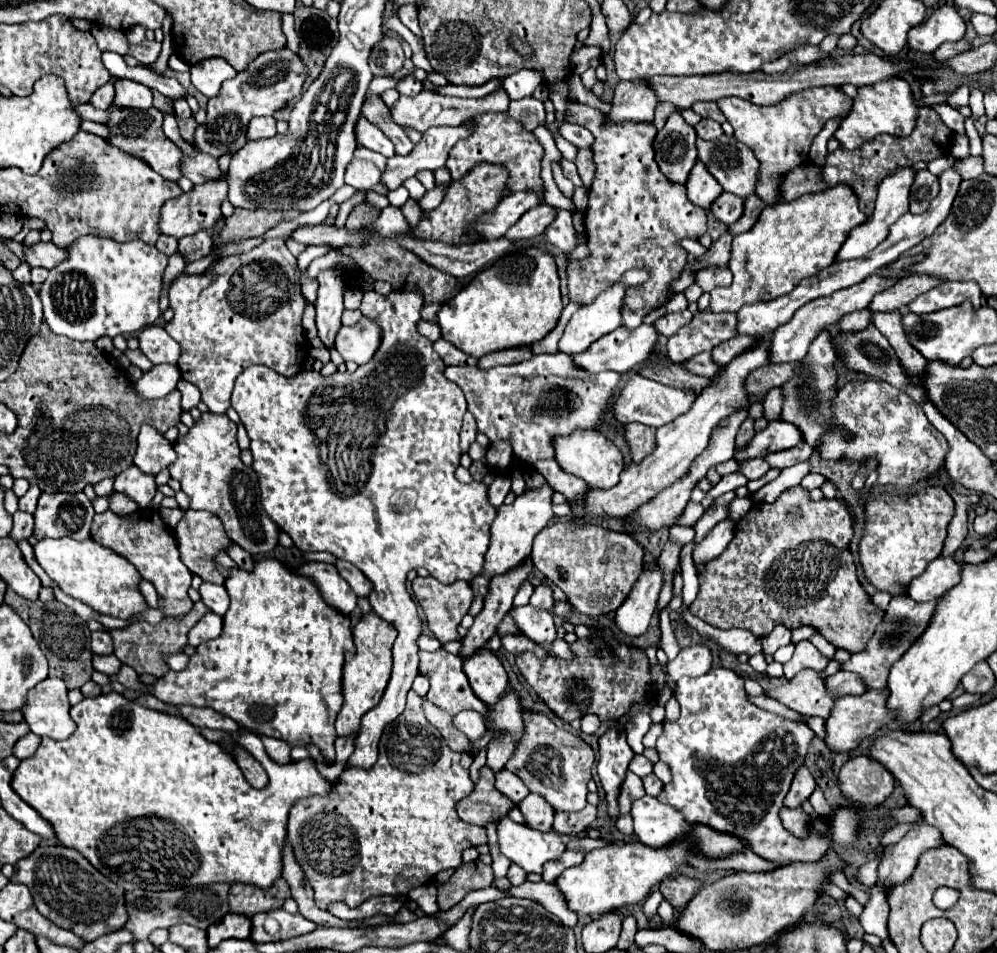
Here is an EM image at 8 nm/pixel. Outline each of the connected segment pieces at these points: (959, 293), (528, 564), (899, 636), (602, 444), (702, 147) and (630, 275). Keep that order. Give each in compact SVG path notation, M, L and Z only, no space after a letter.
M943 282L941 286L917 296L907 308L915 314L929 314L943 308L957 306L965 300L971 300L975 306L981 306L981 288L977 282Z
M527 556L527 560L523 560L523 564L519 564L517 568L511 568L509 572L491 578L489 592L485 596L485 606L477 614L473 626L469 628L469 634L463 638L463 656L469 656L469 652L483 648L485 642L497 632L497 626L503 622L505 614L513 606L513 598L519 586L529 578L533 568L533 560L531 556Z
M901 594L901 596L893 596L889 602L889 608L885 610L885 618L883 622L877 626L877 632L873 636L873 640L869 640L865 652L853 654L845 664L843 670L851 670L861 674L861 678L865 680L867 688L885 688L887 686L887 672L891 668L893 662L897 662L907 650L909 646L925 632L929 616L933 614L933 604L935 602L915 602L911 596Z
M573 432L573 436L557 438L557 456L555 456L555 460L559 462L559 466L565 472L583 478L591 488L601 488L601 490L617 486L619 476L625 470L623 454L601 432Z
M725 134L717 140L697 140L699 160L715 176L725 192L731 192L739 198L747 198L755 192L759 180L759 160L755 154L745 148L745 144Z
M629 270L625 272L625 276L621 278L621 282L617 282L613 288L609 288L607 292L601 292L601 296L597 296L597 300L589 306L581 306L573 316L571 320L567 322L567 328L563 332L563 338L559 342L559 350L565 352L565 354L579 354L579 352L585 352L597 338L613 332L615 328L621 326L621 316L619 316L619 308L621 308L621 302L623 302L623 292L627 286L633 286L633 284L643 284L647 280L647 272L639 272L639 270Z

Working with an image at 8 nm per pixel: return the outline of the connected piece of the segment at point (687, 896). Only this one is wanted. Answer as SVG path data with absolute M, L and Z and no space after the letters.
M675 876L673 880L663 880L659 890L665 896L665 900L671 902L671 906L681 914L685 910L685 906L689 904L689 900L693 898L693 894L701 886L703 886L701 880L687 878L687 876Z

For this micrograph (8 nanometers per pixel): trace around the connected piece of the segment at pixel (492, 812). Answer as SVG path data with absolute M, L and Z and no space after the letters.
M483 766L479 770L479 780L475 782L473 792L455 804L461 820L485 826L493 816L505 816L513 808L513 802L495 788L493 780L493 770Z

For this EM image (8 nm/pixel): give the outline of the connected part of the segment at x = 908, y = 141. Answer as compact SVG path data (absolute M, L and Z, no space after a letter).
M921 108L919 124L913 130L913 134L907 138L881 134L881 136L873 138L869 144L863 144L859 150L849 152L849 150L839 148L839 150L827 154L825 166L821 168L823 182L827 184L827 188L837 186L837 184L847 184L859 198L859 210L865 216L871 216L881 180L885 176L889 176L889 172L893 172L893 168L897 168L897 166L911 166L917 162L930 162L939 156L947 156L949 148L951 148L949 136L951 136L951 130L941 122L941 118L937 118L937 114L931 108Z

